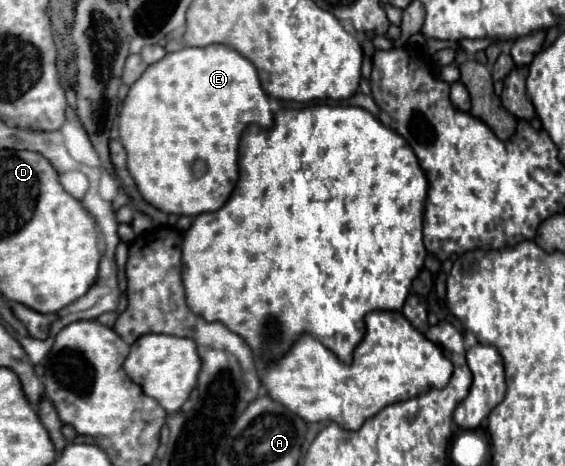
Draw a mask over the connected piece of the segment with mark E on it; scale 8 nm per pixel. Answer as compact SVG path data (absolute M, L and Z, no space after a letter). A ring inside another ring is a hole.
M210 44L204 48L170 52L162 60L150 64L124 98L118 116L118 132L120 144L128 152L128 172L142 198L166 214L198 216L218 210L232 194L238 178L238 142L244 128L248 124L258 124L268 129L273 122L270 98L262 90L252 62L226 44ZM196 160L206 162L206 172L200 178L192 174Z

